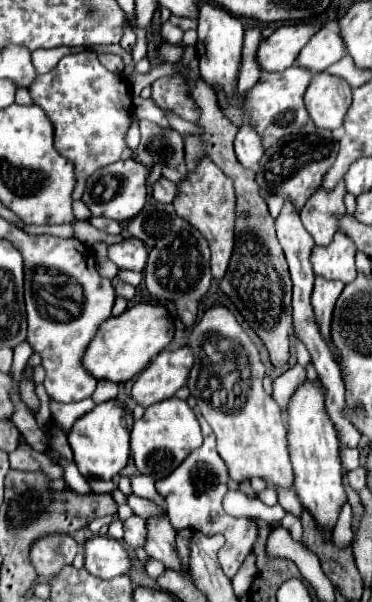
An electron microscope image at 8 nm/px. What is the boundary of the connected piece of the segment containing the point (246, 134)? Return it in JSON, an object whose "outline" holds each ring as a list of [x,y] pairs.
{"outline":[[[242,125],[238,129],[236,141],[234,141],[234,149],[236,149],[236,157],[244,167],[252,167],[260,161],[262,153],[264,153],[264,145],[262,139],[258,137],[258,133],[254,129],[250,129],[248,125]]]}

